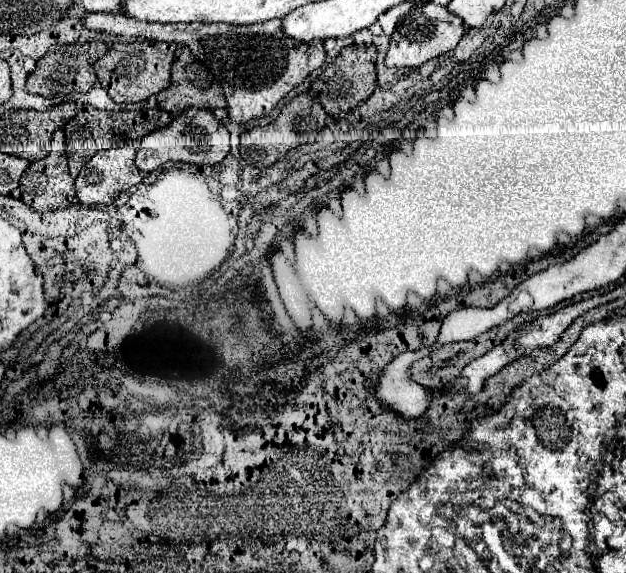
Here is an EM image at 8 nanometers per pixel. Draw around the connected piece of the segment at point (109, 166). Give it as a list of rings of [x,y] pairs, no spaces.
[[[125,140],[123,144],[117,144],[115,148],[101,150],[97,152],[79,172],[75,180],[75,190],[77,190],[77,200],[81,204],[111,204],[119,192],[127,190],[129,186],[139,184],[141,170],[135,164],[135,146],[131,140]]]

